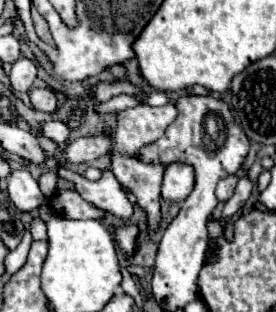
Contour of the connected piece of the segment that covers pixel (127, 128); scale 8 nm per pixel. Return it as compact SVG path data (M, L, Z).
M174 104L160 108L136 106L118 112L118 128L114 130L114 148L124 156L138 156L138 148L158 140L176 118Z

